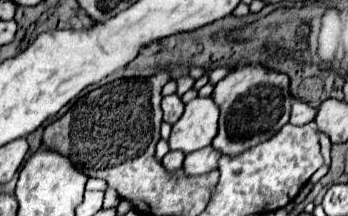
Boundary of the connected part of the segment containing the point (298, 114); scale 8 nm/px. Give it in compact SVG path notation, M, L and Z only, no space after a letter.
M295 101L293 103L293 109L291 109L291 121L293 125L305 125L305 123L311 123L315 119L315 109L309 107L305 101Z

